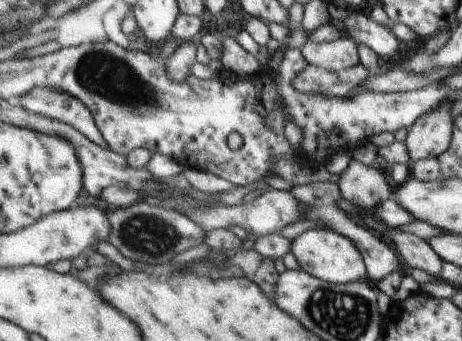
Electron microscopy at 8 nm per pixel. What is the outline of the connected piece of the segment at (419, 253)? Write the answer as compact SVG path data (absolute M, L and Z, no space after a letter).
M387 226L387 232L395 244L398 256L401 256L401 260L407 266L425 270L431 276L439 278L443 268L443 260L433 252L433 248L429 244L425 244L424 239L409 232L401 232L392 226Z

